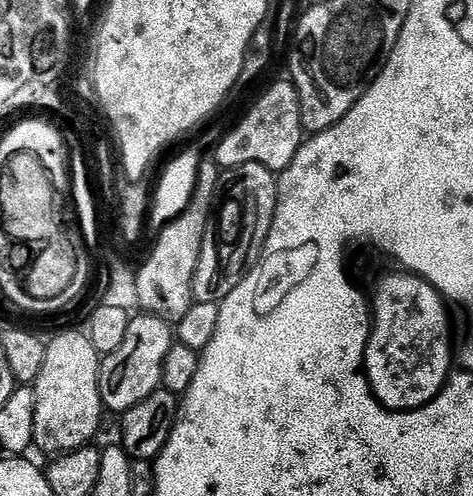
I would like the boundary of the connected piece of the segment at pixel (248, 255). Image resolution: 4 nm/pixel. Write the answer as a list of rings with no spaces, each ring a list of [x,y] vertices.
[[[258,162],[221,171],[192,283],[193,301],[219,304],[244,281],[248,269],[260,259],[276,213],[276,182],[274,173]]]

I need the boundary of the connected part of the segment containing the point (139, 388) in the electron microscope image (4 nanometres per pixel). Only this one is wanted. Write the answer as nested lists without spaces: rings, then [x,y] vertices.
[[[133,315],[122,338],[122,346],[105,355],[100,365],[100,397],[105,409],[112,414],[129,412],[138,402],[150,398],[161,387],[164,379],[166,354],[174,343],[174,328],[163,316]]]

